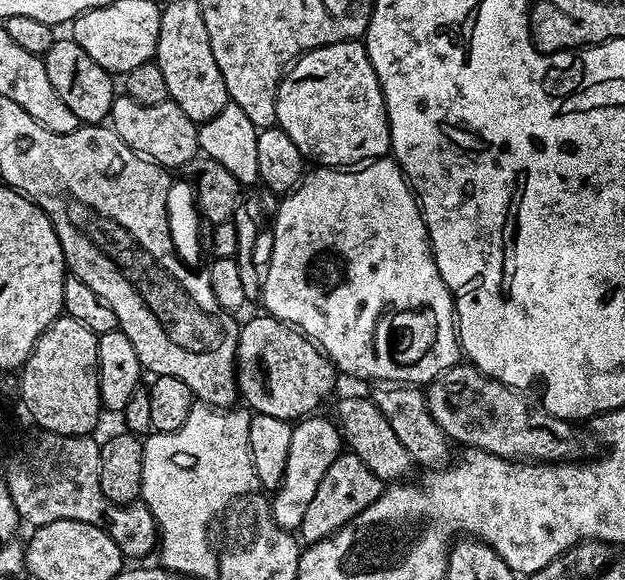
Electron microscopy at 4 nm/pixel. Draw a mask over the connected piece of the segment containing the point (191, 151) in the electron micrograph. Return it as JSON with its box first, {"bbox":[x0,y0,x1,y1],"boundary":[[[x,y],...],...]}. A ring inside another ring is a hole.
{"bbox":[109,94,201,170],"boundary":[[[122,94],[116,95],[111,107],[109,124],[121,138],[121,142],[125,142],[125,146],[129,146],[138,156],[144,156],[146,160],[153,161],[153,163],[158,164],[164,170],[172,170],[171,168],[186,169],[191,161],[196,159],[201,152],[199,128],[192,120],[185,118],[185,110],[181,110],[181,106],[177,106],[170,98],[157,106],[141,106],[137,102],[133,102],[133,98]]]}

